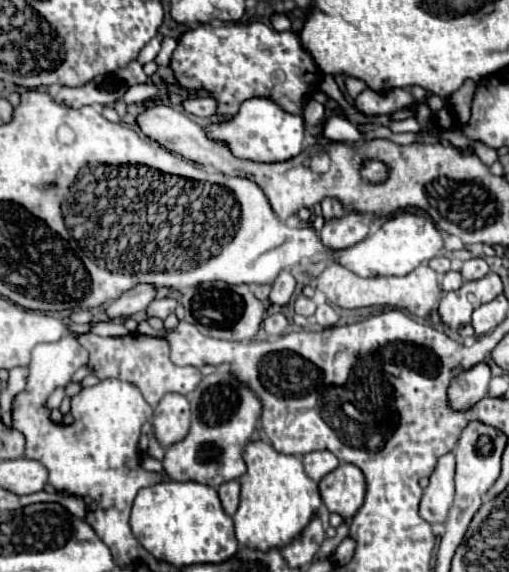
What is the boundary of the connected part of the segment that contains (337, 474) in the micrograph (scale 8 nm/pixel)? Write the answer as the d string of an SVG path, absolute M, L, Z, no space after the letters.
M339 464L333 472L321 478L319 492L329 512L353 518L365 498L365 476L353 464Z

